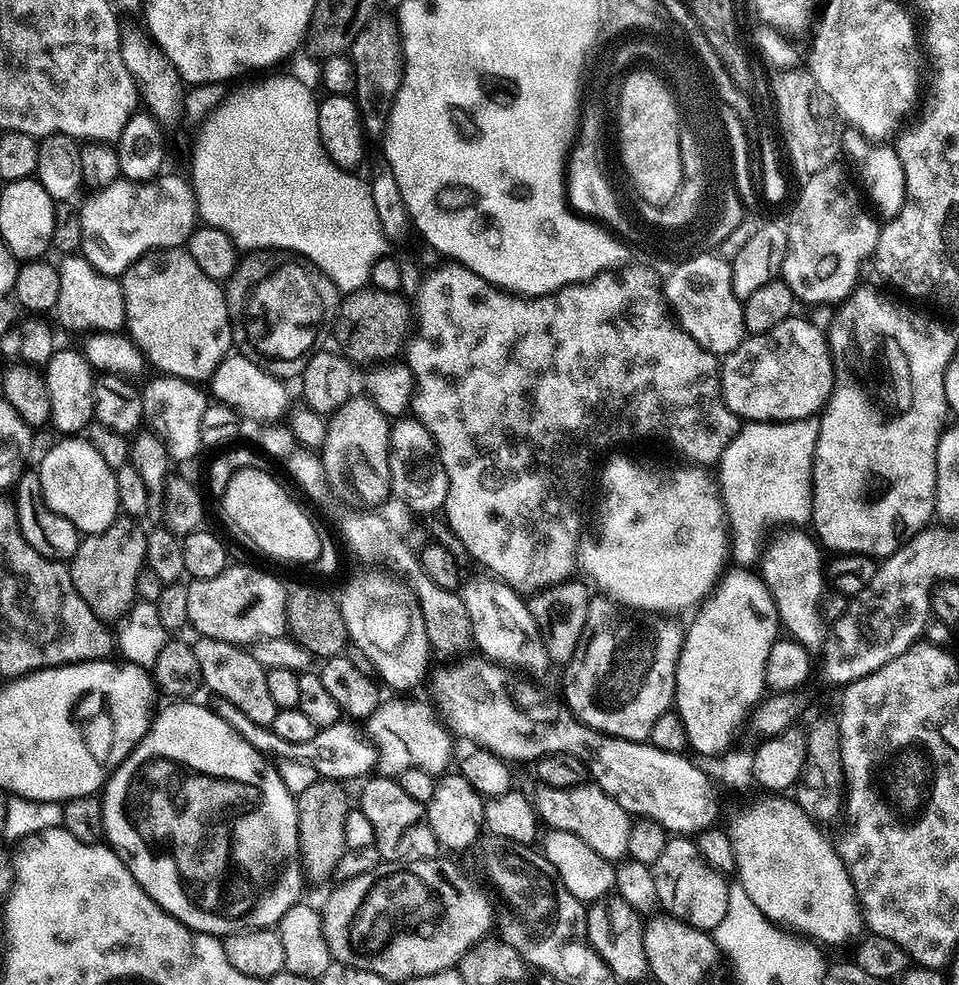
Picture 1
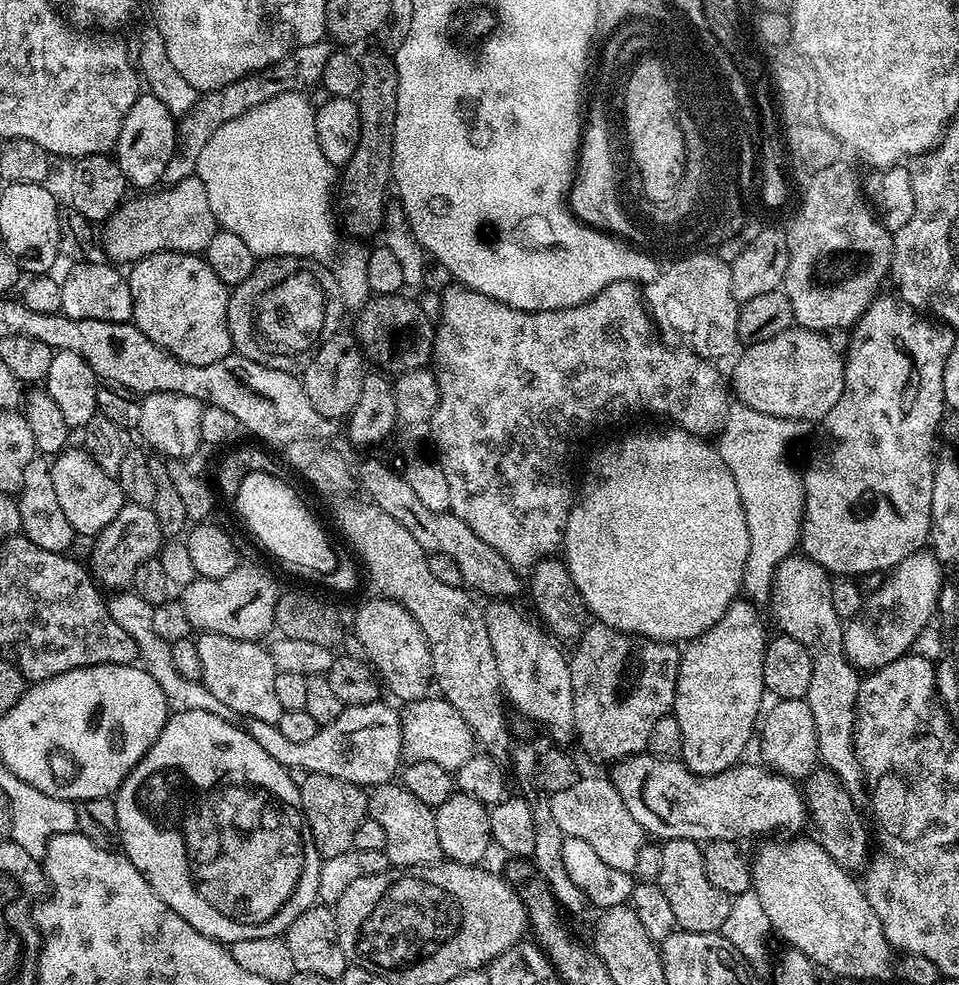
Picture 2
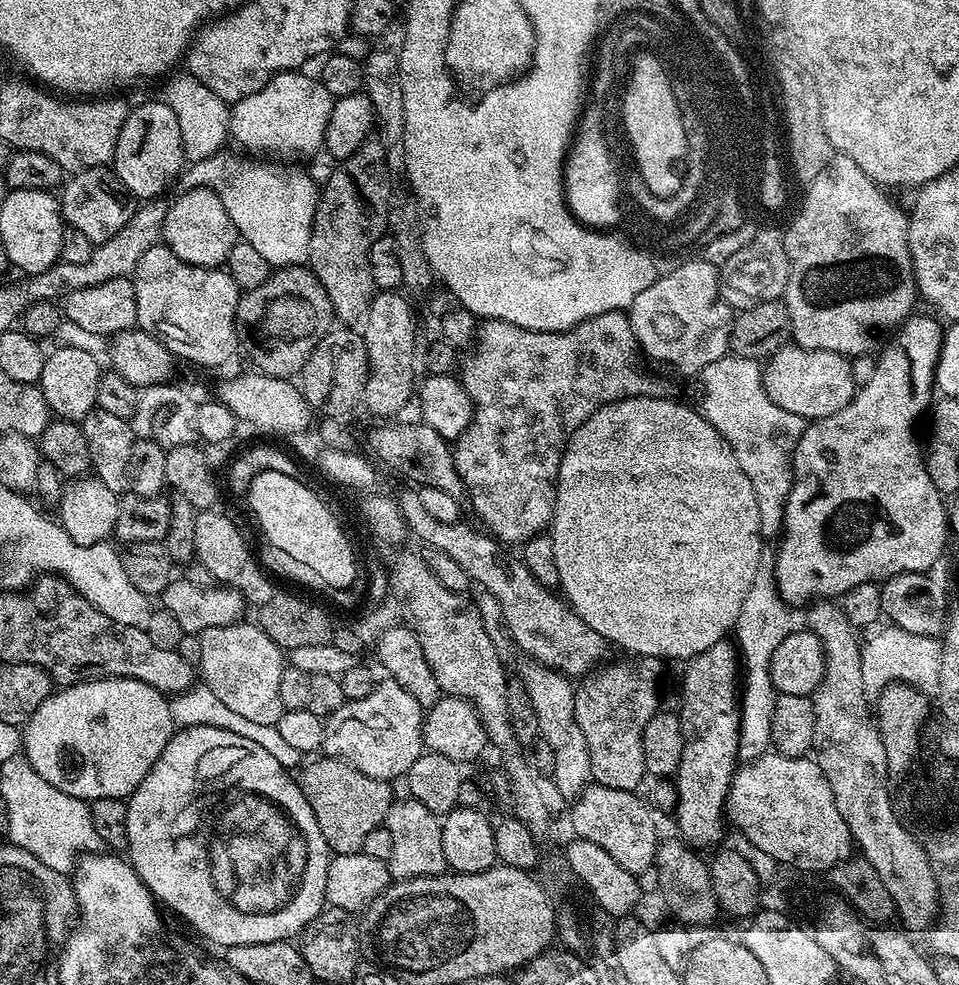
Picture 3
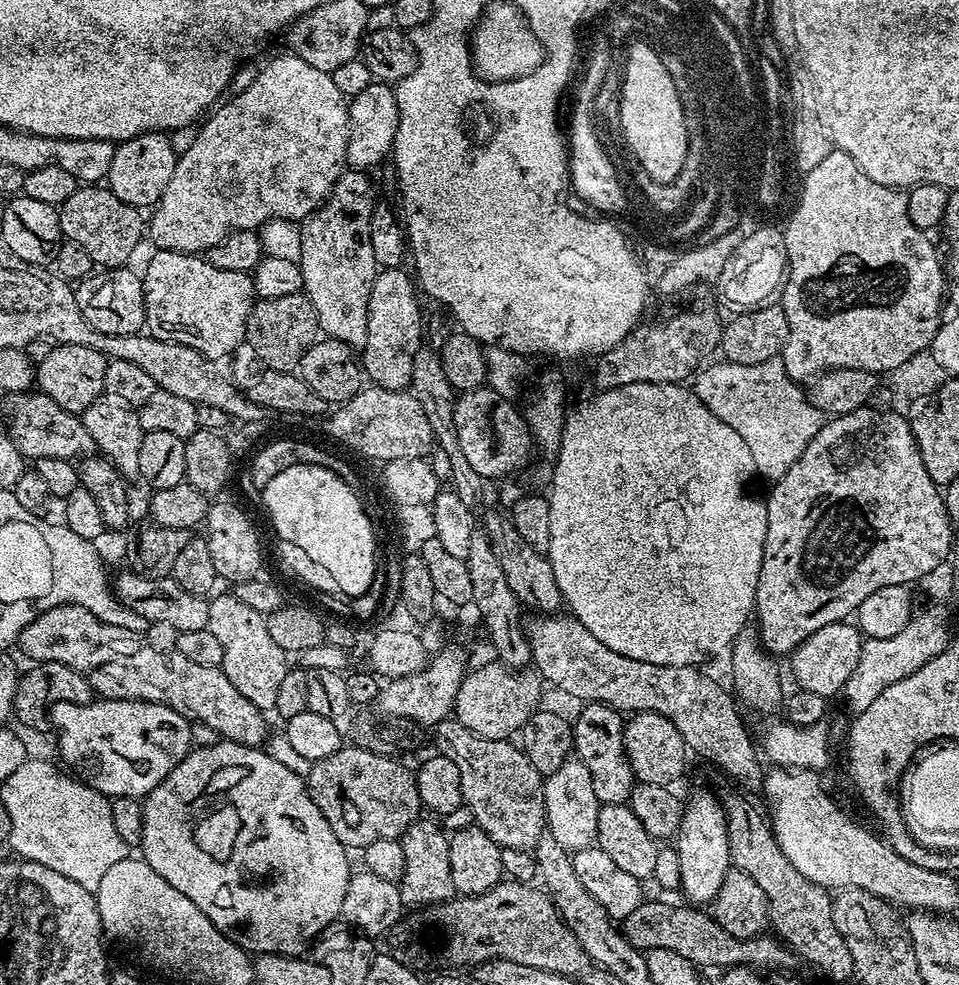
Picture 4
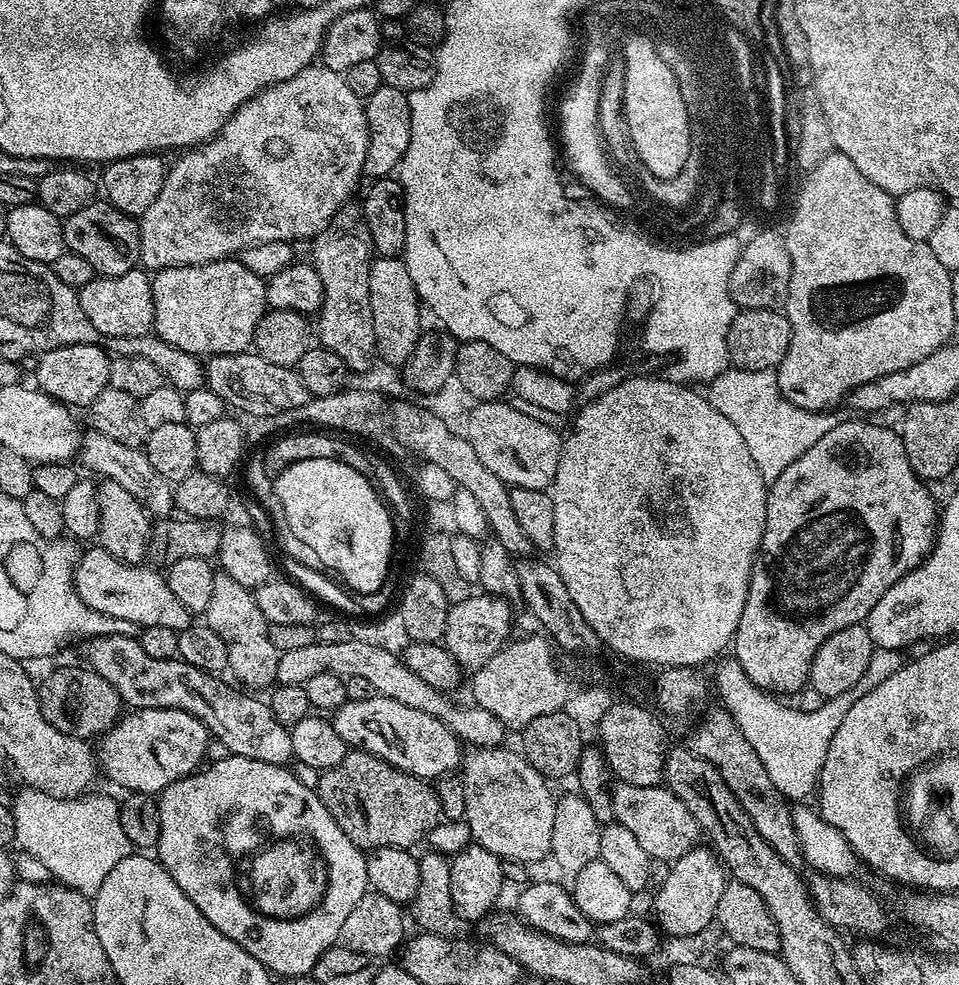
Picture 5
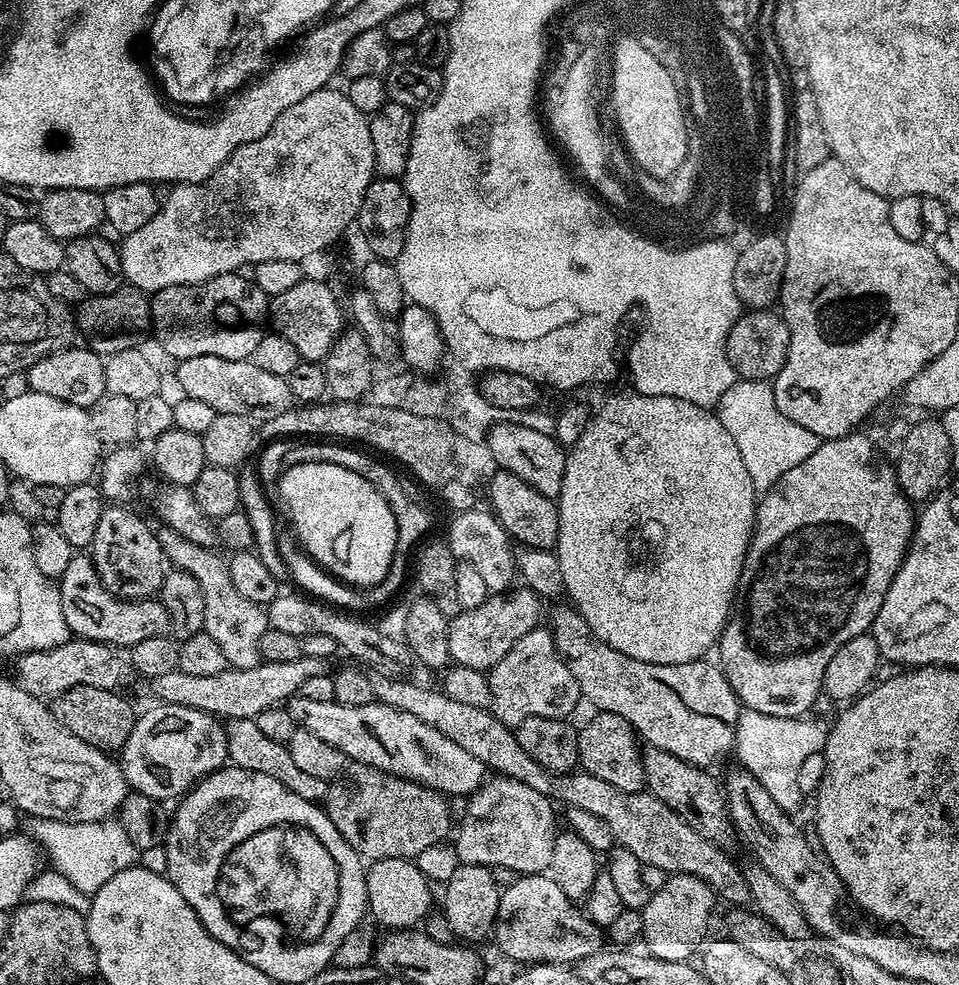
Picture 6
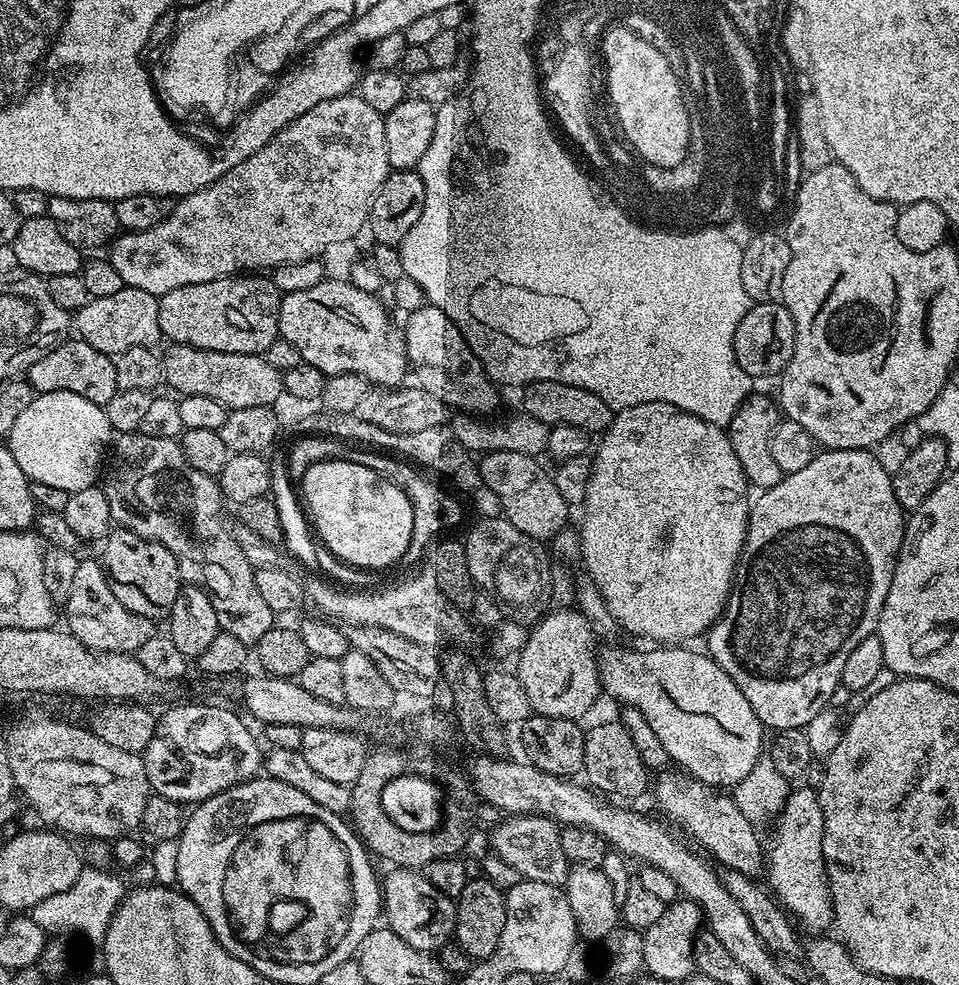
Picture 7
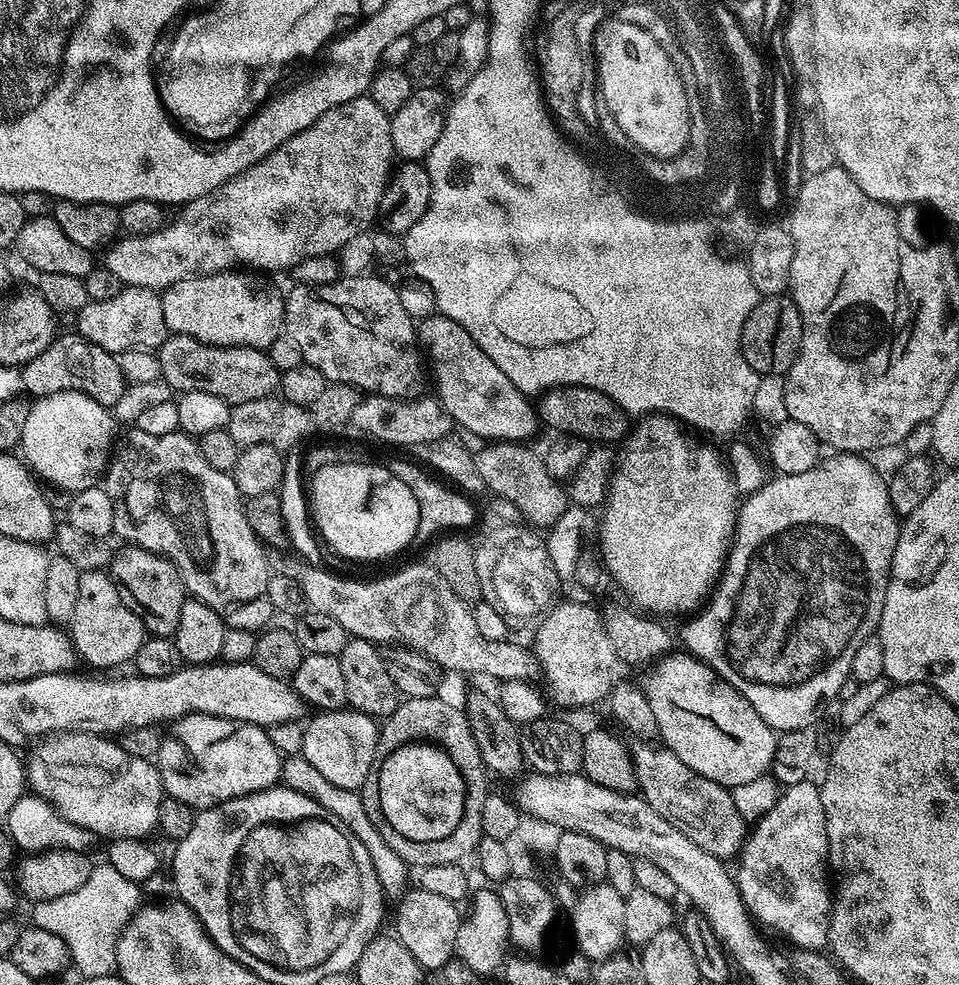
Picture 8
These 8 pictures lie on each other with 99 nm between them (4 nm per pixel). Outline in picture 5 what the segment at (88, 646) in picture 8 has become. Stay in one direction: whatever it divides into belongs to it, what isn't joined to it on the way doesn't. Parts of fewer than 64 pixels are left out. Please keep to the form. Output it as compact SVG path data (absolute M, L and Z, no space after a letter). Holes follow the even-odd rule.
M88 546L84 553L79 553L72 573L72 585L76 587L78 598L90 610L134 622L140 629L150 626L166 626L179 634L182 629L193 623L193 613L174 596L167 579L155 572L155 567L124 564L114 554L99 546Z

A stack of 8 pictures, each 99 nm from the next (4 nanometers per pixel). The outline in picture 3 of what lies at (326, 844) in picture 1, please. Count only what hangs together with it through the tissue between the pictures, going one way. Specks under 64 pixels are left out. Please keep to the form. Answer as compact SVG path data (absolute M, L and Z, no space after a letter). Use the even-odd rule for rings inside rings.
M321 755L309 760L312 761L309 764L307 761L299 769L298 783L306 802L310 802L310 810L314 810L314 818L318 818L322 838L326 838L329 849L335 855L361 851L366 834L381 827L388 817L390 806L394 803L393 785L386 780L370 778L353 764L336 760L332 756Z

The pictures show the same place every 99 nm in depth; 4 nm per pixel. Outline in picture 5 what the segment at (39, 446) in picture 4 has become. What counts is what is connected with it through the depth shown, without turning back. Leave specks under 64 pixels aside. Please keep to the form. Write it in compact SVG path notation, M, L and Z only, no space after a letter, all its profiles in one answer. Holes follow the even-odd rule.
M90 428L83 433L82 447L79 447L76 458L86 469L98 474L97 477L114 481L118 486L125 487L147 509L149 515L166 518L175 511L175 491L171 481L160 475L151 465L147 453L141 447L126 446L125 443L117 442L114 438Z

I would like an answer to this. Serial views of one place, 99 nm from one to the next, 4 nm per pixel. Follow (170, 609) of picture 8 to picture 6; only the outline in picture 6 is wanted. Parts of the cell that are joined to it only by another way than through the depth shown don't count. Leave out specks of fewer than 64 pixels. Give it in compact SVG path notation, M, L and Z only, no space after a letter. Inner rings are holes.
M124 502L109 503L98 518L98 530L90 545L96 572L112 592L125 598L152 598L161 591L166 575L166 557L157 529L152 529Z

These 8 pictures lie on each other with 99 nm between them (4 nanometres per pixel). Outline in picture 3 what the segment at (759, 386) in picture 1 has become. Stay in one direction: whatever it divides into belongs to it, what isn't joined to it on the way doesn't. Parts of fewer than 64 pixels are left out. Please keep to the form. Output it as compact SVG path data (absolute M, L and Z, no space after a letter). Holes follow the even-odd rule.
M789 342L767 357L762 368L766 394L782 410L798 414L806 422L838 414L854 398L858 379L852 373L853 361L830 350L810 350Z

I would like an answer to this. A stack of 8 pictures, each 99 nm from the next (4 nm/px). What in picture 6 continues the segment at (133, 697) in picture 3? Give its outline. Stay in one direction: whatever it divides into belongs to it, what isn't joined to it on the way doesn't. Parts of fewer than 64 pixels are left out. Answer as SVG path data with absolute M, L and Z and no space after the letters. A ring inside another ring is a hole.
M163 702L155 706L137 715L130 738L119 749L118 763L135 791L161 802L175 801L199 780L229 763L228 733L225 725L220 725L223 723L209 712Z

